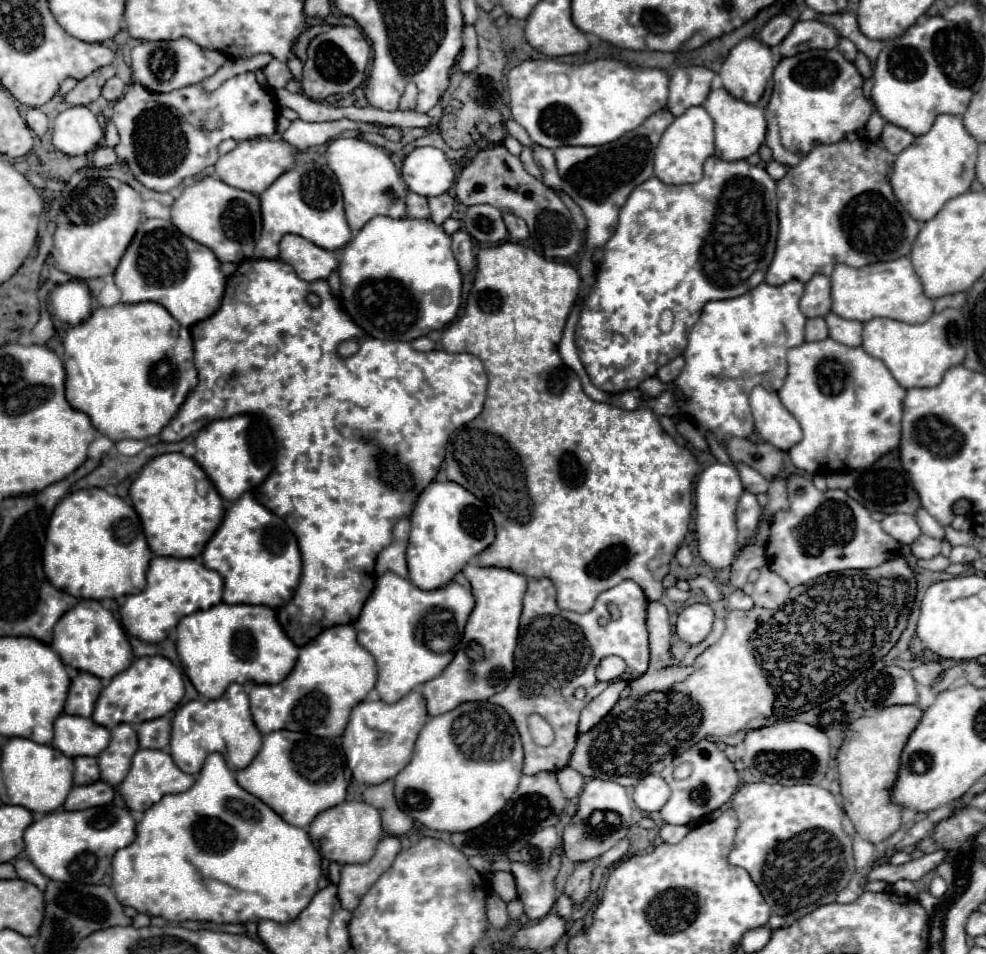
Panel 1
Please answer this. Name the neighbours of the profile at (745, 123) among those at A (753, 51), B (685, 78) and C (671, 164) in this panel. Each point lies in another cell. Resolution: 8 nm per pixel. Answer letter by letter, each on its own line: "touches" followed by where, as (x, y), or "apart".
A: touches (734, 95)
B: touches (706, 95)
C: touches (713, 127)

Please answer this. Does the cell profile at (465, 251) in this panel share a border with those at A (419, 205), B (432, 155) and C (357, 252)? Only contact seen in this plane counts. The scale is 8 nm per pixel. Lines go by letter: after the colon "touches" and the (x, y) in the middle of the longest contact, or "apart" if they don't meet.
A: apart
B: apart
C: touches (454, 256)

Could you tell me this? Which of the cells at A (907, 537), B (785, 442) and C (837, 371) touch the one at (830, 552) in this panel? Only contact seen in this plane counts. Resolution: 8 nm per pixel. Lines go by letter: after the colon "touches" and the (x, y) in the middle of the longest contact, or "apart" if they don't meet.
A: touches (890, 534)
B: apart
C: touches (804, 473)

